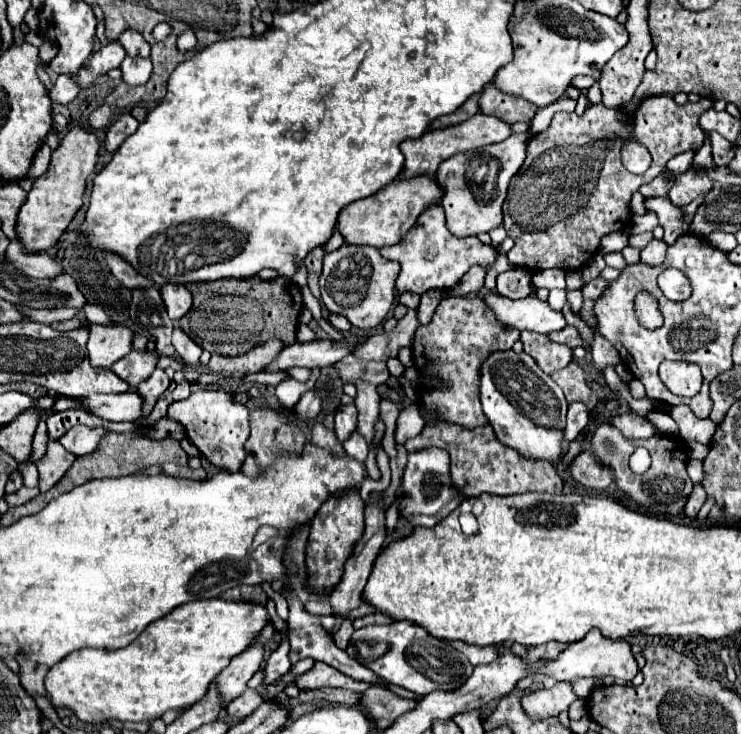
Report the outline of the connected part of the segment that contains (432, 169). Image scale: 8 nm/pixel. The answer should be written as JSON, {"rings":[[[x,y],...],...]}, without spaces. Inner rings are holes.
{"rings":[[[476,114],[470,120],[458,124],[458,126],[450,126],[450,128],[442,128],[442,130],[428,130],[426,134],[422,134],[416,140],[406,140],[400,144],[400,150],[404,154],[404,168],[400,172],[400,178],[416,178],[416,176],[434,176],[438,170],[438,164],[458,152],[464,150],[474,150],[486,144],[494,144],[494,142],[502,142],[512,134],[510,124],[494,118],[494,116],[486,116],[486,114]]]}

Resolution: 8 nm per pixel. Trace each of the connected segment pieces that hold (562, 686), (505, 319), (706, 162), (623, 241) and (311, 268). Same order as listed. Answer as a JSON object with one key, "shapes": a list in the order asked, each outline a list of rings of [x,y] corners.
{"shapes":[[[[556,682],[552,688],[542,688],[532,694],[522,696],[524,712],[530,714],[530,718],[548,718],[558,716],[562,710],[568,710],[568,706],[578,700],[574,694],[574,688],[570,682]]],[[[488,292],[484,296],[484,302],[494,312],[500,324],[516,330],[532,330],[546,334],[552,330],[562,330],[566,326],[562,312],[554,312],[548,302],[542,302],[536,296],[512,300],[502,294]]],[[[707,136],[704,144],[700,149],[697,150],[695,154],[694,161],[693,161],[694,167],[702,170],[708,170],[716,167],[713,161],[711,151],[712,149],[711,149],[710,140],[709,137]]],[[[618,230],[618,232],[612,232],[608,236],[602,238],[602,246],[600,246],[600,252],[602,254],[610,254],[610,252],[620,252],[622,248],[628,246],[628,232],[626,230]]],[[[318,246],[314,250],[308,252],[306,256],[306,266],[308,266],[308,286],[310,286],[310,292],[320,300],[320,286],[318,286],[318,278],[320,278],[320,272],[322,272],[322,260],[324,260],[324,250]]]]}

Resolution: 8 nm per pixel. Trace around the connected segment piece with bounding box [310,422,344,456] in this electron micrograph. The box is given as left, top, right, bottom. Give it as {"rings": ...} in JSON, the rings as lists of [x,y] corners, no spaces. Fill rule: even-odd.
{"rings":[[[316,422],[316,424],[314,424],[310,442],[312,442],[314,446],[318,446],[318,448],[328,450],[328,452],[334,454],[334,456],[344,456],[344,448],[334,440],[334,432],[328,432],[322,422]]]}

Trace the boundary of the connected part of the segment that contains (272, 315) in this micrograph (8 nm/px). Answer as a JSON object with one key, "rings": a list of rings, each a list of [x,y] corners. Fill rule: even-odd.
{"rings":[[[278,276],[274,280],[260,280],[260,278],[246,278],[246,280],[214,280],[214,282],[198,282],[198,284],[188,284],[186,286],[192,296],[194,304],[192,310],[180,318],[180,328],[204,350],[210,354],[218,356],[242,356],[256,348],[258,344],[264,344],[272,338],[282,340],[286,346],[296,342],[296,328],[298,328],[298,318],[304,308],[302,304],[302,292],[300,288],[284,276]]]}

